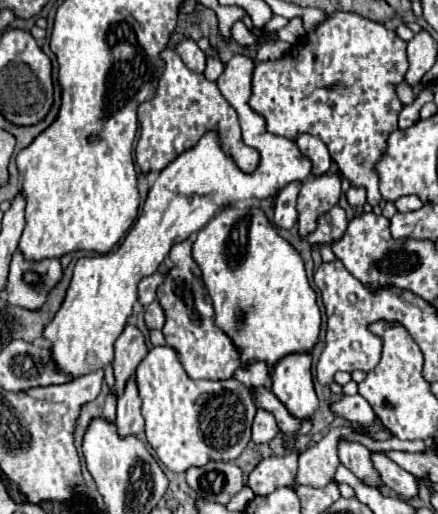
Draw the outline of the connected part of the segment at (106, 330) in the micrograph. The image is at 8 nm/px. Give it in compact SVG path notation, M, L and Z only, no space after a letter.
M237 54L225 66L217 86L239 116L243 126L243 142L257 148L261 154L257 170L253 174L241 174L235 162L221 150L217 136L211 132L159 174L149 190L143 212L127 232L121 246L109 254L81 258L75 264L65 302L43 332L43 338L51 342L53 360L61 366L61 370L73 376L83 376L87 370L99 370L113 362L113 344L121 336L133 312L139 280L157 272L169 250L177 242L187 240L193 232L199 232L207 220L223 208L225 202L235 204L249 198L271 198L289 182L307 180L311 176L313 164L299 152L297 144L277 134L269 134L265 130L265 120L259 114L253 114L249 106L251 78L253 62L245 54Z

